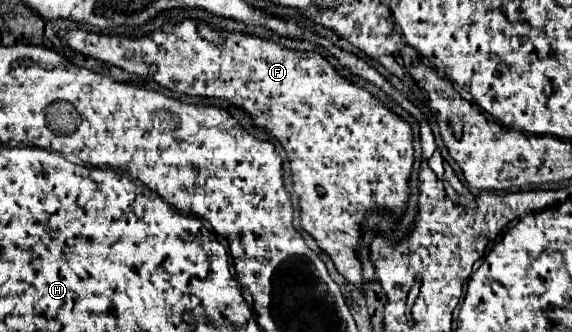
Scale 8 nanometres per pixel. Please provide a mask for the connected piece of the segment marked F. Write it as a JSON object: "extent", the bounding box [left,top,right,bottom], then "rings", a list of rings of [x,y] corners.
{"extent":[66,21,414,287],"rings":[[[184,21],[176,27],[162,27],[142,39],[120,39],[114,35],[96,35],[74,29],[66,35],[66,41],[82,55],[116,65],[134,75],[152,77],[158,85],[170,91],[220,97],[228,99],[236,107],[242,107],[258,127],[268,129],[286,149],[294,175],[294,191],[302,207],[302,229],[308,231],[316,239],[318,247],[330,255],[346,281],[358,287],[362,285],[360,261],[356,257],[360,223],[366,213],[376,207],[386,207],[400,217],[408,201],[408,179],[414,163],[414,149],[412,129],[406,121],[388,111],[366,89],[346,81],[320,53],[294,53],[270,41],[242,33],[222,33],[218,39],[206,39],[198,33],[194,21]]]}

